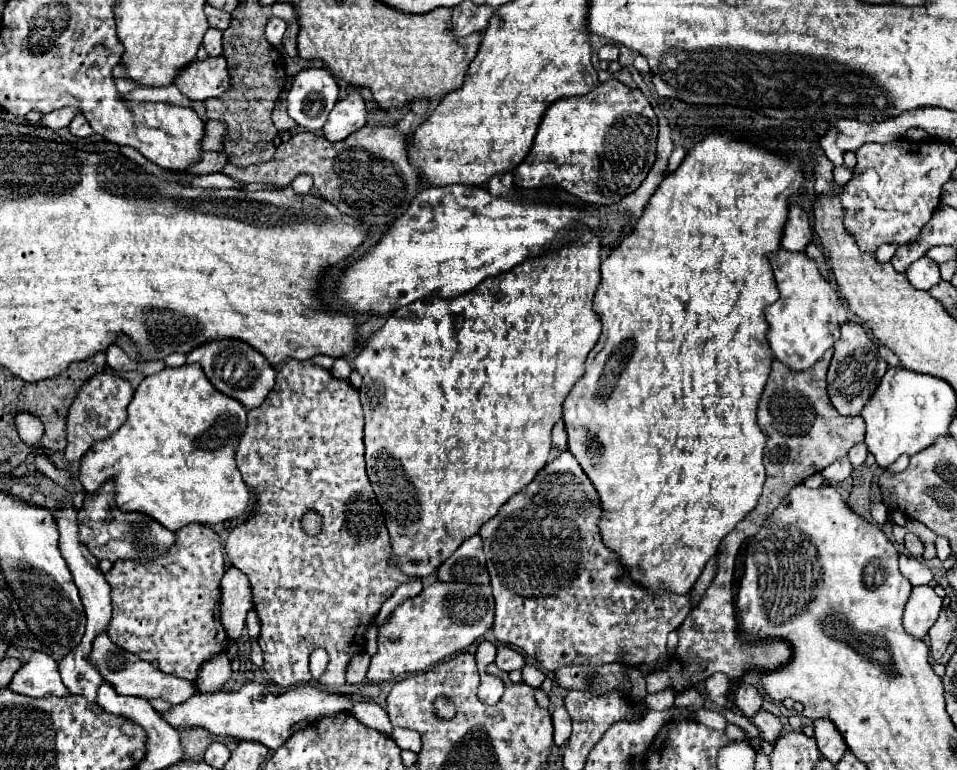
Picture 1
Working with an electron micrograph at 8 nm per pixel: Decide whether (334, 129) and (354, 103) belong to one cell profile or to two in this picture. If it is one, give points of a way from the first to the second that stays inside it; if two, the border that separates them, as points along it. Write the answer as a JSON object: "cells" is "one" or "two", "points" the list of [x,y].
{"cells":"one","points":[[349,120]]}

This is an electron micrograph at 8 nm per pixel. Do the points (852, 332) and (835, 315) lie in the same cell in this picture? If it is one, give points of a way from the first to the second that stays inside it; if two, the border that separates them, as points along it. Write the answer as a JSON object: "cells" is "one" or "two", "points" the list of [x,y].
{"cells":"two","points":[[833,349],[834,344],[841,338],[841,327],[845,325],[845,323],[848,323],[852,320]]}

